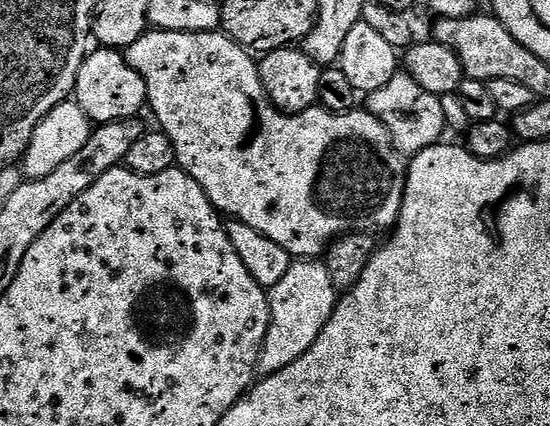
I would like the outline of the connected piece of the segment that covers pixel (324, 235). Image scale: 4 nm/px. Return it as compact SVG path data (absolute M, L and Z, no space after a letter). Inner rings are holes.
M146 30L143 35L135 42L131 42L131 46L124 49L123 55L129 64L143 78L143 82L147 86L151 97L151 108L153 104L153 112L157 115L157 120L162 129L168 130L171 138L171 146L175 146L175 154L177 155L176 167L186 172L191 178L195 178L195 182L199 182L199 186L207 194L207 198L212 202L218 213L224 214L229 220L238 220L241 224L251 226L251 230L259 230L259 234L263 234L267 238L271 238L271 242L279 242L279 246L283 246L283 250L289 252L293 258L317 258L328 249L333 241L338 240L340 236L348 236L350 232L367 232L370 234L381 234L381 231L392 229L396 225L397 219L401 216L401 207L403 206L403 194L405 193L405 173L407 171L406 157L397 151L395 145L391 142L391 134L387 134L387 126L383 126L383 122L379 122L379 118L375 118L368 110L354 110L351 112L328 112L327 109L320 106L314 106L303 110L302 112L288 113L281 112L269 100L267 90L263 90L263 82L259 78L259 70L257 69L258 61L241 45L236 44L231 37L226 36L224 32L218 30L215 32L163 32L160 30Z

